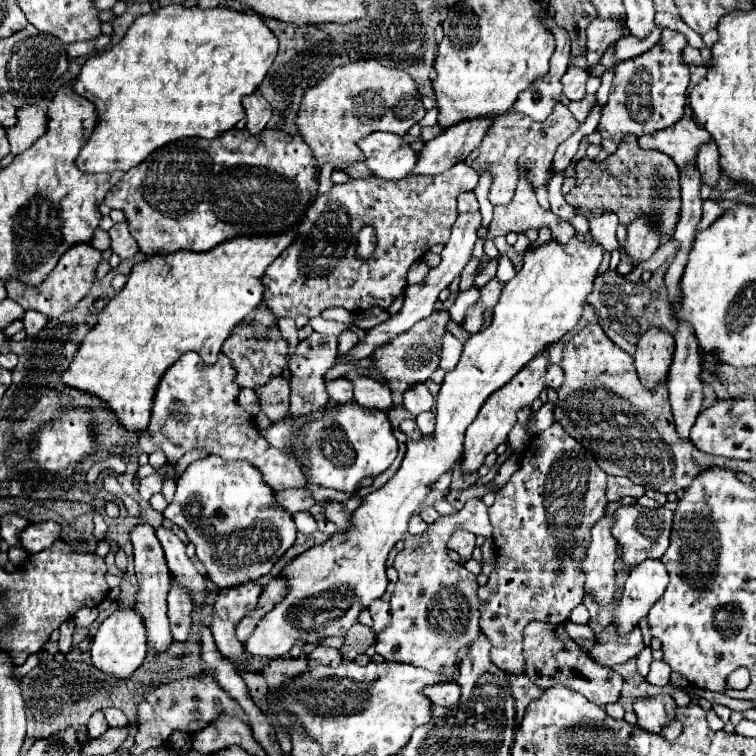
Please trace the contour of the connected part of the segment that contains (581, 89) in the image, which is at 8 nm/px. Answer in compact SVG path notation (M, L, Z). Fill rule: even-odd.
M569 65L567 73L563 75L561 83L563 83L563 95L569 97L569 101L577 101L585 97L585 83L589 79L589 71Z

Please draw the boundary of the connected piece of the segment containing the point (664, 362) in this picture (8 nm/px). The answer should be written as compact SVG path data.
M649 329L637 345L635 353L635 369L645 389L655 389L659 383L667 381L669 365L673 361L675 351L675 339L661 331L661 329Z

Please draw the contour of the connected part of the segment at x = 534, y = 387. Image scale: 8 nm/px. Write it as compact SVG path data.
M539 353L537 357L533 357L523 371L519 371L507 385L503 385L503 389L497 389L481 407L479 417L467 427L465 431L465 451L461 457L461 473L463 477L479 471L479 467L483 465L485 457L495 451L501 443L507 441L507 433L511 431L511 427L517 423L517 411L525 405L531 405L541 391L545 389L545 371L547 371L547 353Z

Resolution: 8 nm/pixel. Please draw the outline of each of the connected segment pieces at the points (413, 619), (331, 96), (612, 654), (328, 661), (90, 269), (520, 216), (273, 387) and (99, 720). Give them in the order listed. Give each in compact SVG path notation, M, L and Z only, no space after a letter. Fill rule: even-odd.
M481 499L467 501L467 505L455 515L439 517L437 523L429 525L425 535L413 537L413 549L407 547L395 557L393 567L397 569L399 579L391 595L391 623L375 641L375 651L385 661L409 663L453 677L459 667L457 651L479 637L477 577L461 563L447 557L447 541L457 529L477 535L487 533L487 537L491 537L487 507Z
M359 59L351 61L345 67L337 67L331 75L327 75L319 85L311 87L301 103L297 125L301 137L307 141L307 145L313 149L315 159L319 163L333 163L335 169L341 169L345 163L357 163L365 161L363 153L357 147L357 141L373 131L387 131L387 133L407 133L415 123L419 123L425 115L425 107L421 101L421 95L417 91L417 83L401 69L383 67L375 59Z
M607 625L603 631L595 633L595 647L587 649L581 647L595 663L603 665L603 667L613 667L613 665L621 665L633 657L637 657L637 653L645 647L643 645L643 637L641 637L641 629L635 627L631 633L617 637L615 635L615 627Z
M315 647L315 651L309 657L313 663L321 663L321 665L339 665L341 663L341 653L337 649L329 649L329 647Z
M89 243L73 245L69 253L65 253L59 259L59 265L49 273L49 277L43 281L41 287L33 289L33 287L25 287L19 281L7 281L9 299L17 301L23 309L35 309L47 317L59 317L61 313L71 311L89 293L99 261L101 261L101 253L95 251L95 247L91 247Z
M521 177L511 205L495 207L493 221L489 223L487 231L489 237L493 239L497 235L507 235L511 231L525 233L527 229L541 229L541 227L549 227L553 241L559 243L567 243L575 235L575 229L567 221L539 207L531 183L525 177Z
M275 377L267 385L255 389L255 391L257 391L259 403L261 403L261 411L271 421L279 421L279 417L287 417L291 387L285 377Z
M97 711L97 713L89 719L89 725L87 725L89 737L91 737L91 739L99 739L107 729L109 729L109 725L107 725L107 721L105 721L103 713L101 713L101 711Z

